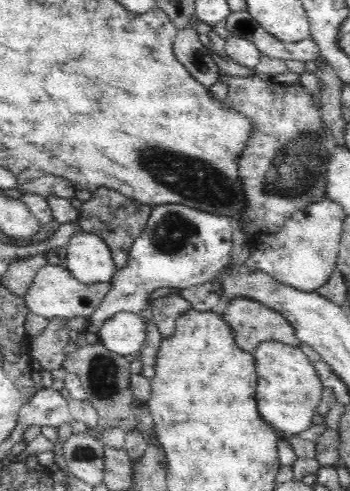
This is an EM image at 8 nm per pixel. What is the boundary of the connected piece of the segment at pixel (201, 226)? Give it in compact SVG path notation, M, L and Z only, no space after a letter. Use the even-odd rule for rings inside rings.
M184 204L154 205L143 232L131 246L127 264L115 273L110 282L112 284L110 291L93 314L87 318L87 325L82 333L97 333L103 322L109 320L117 312L141 313L151 308L150 294L159 288L177 288L182 291L189 289L190 286L203 285L203 282L211 280L211 276L215 276L231 260L232 226L230 219Z

